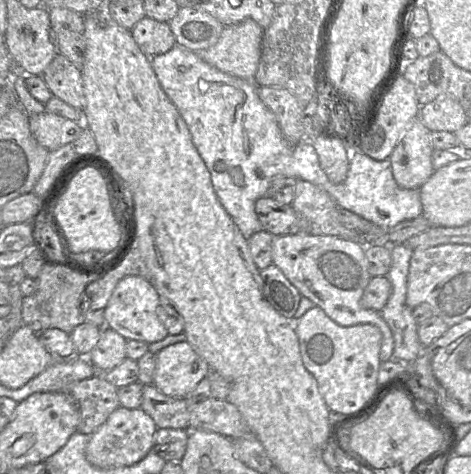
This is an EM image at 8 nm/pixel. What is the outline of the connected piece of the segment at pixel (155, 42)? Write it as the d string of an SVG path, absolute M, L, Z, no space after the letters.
M147 16L139 20L130 31L141 51L148 56L164 54L176 44L169 23Z

